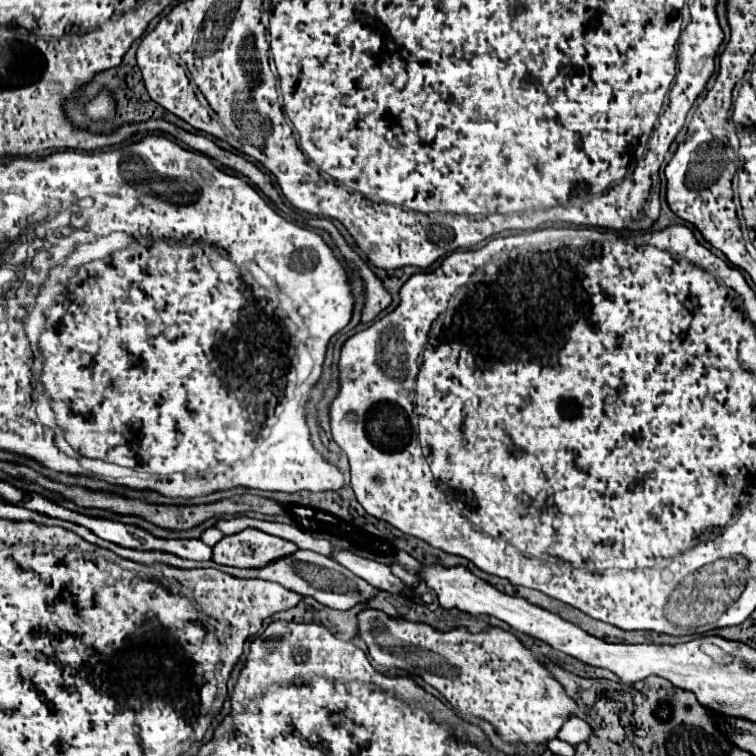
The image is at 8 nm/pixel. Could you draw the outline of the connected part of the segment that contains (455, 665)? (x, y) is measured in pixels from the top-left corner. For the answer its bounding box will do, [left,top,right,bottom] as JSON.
[358,610,576,742]

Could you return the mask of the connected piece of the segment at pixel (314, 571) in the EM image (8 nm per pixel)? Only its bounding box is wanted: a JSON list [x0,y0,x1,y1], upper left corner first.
[220,550,378,610]

